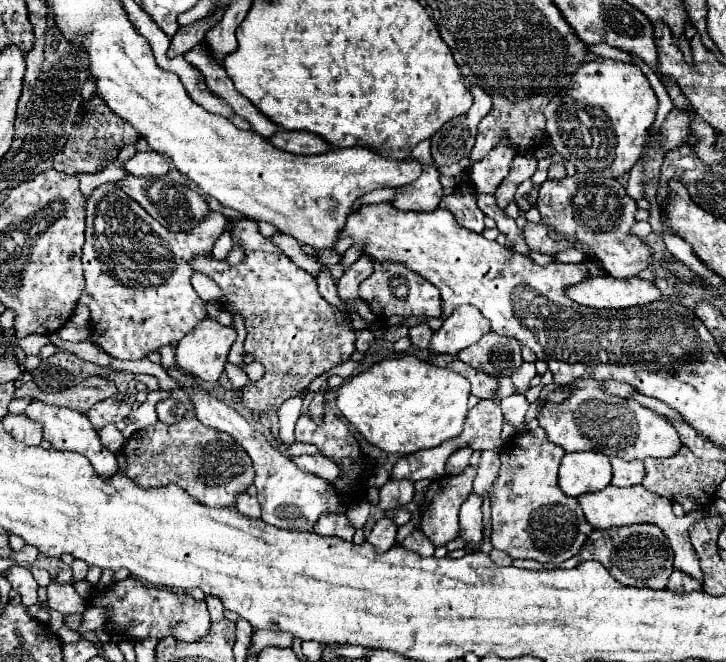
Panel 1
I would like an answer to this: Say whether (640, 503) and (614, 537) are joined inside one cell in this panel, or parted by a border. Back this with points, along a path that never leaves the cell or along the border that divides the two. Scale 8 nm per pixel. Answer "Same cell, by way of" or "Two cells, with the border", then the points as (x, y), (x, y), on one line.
Two cells, with the border (594, 529), (608, 530), (609, 528), (640, 523), (655, 524), (655, 526), (659, 526), (663, 530), (669, 539), (672, 555), (674, 555), (674, 569)

